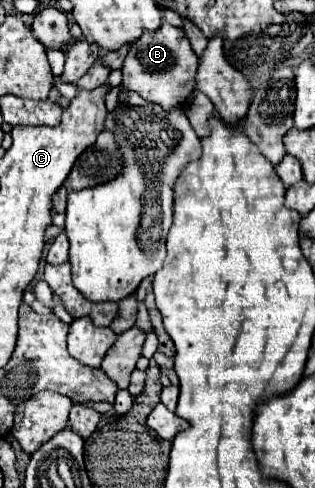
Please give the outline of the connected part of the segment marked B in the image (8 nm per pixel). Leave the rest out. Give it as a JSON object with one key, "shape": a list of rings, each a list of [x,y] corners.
{"shape":[[[163,22],[163,26],[157,32],[145,32],[131,48],[129,54],[125,58],[125,64],[121,68],[123,72],[123,88],[119,94],[123,92],[137,92],[141,98],[163,106],[167,112],[171,112],[171,108],[183,108],[187,104],[189,94],[195,90],[195,72],[199,66],[199,58],[195,56],[195,52],[191,50],[191,44],[185,36],[185,32],[181,28],[175,28],[167,22]]]}

